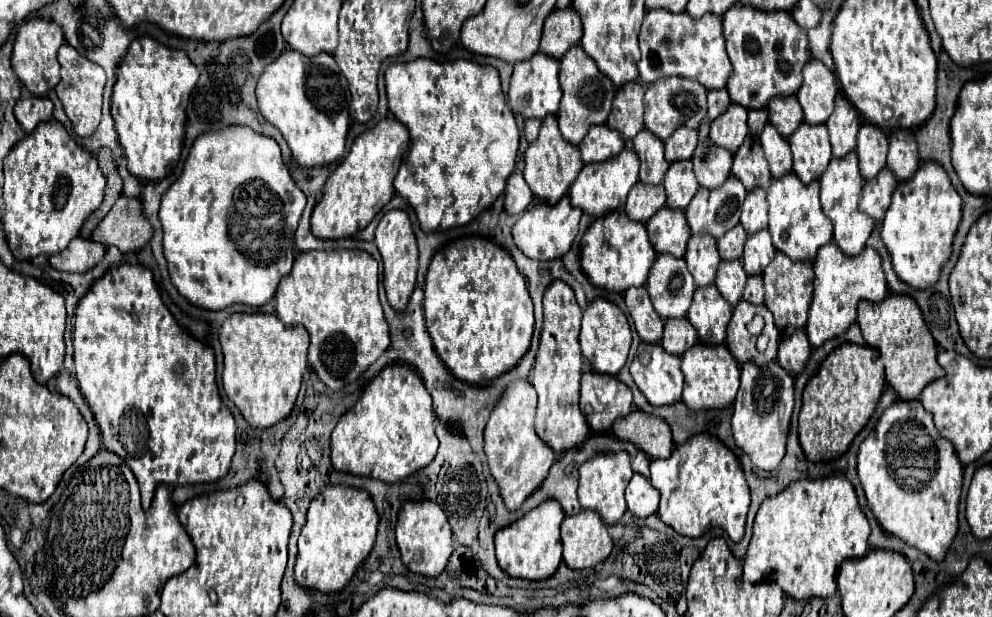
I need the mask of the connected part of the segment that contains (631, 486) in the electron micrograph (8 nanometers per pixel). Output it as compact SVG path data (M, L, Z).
M634 473L634 477L626 487L628 511L632 511L634 517L646 519L648 515L658 511L658 499L660 499L660 493L652 487L652 483L644 475Z

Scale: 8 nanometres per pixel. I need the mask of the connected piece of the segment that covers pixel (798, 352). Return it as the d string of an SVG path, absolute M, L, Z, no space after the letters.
M796 329L790 337L782 339L780 341L780 347L778 347L778 363L790 373L790 375L796 375L804 369L808 357L810 357L810 343L808 343L808 337L806 337L806 331L804 329Z

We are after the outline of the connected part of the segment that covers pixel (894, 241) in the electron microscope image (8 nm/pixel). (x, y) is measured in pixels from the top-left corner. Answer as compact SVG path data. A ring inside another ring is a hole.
M924 161L918 173L910 181L900 181L892 203L882 221L882 241L892 255L892 265L896 275L916 287L926 289L934 285L940 277L940 269L952 253L952 241L962 219L962 197L950 185L950 177L942 165L934 161Z

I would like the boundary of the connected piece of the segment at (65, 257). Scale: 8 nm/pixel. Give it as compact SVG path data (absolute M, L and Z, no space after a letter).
M76 237L62 253L56 253L50 257L50 265L58 271L84 273L102 261L104 251L106 247L102 243Z

